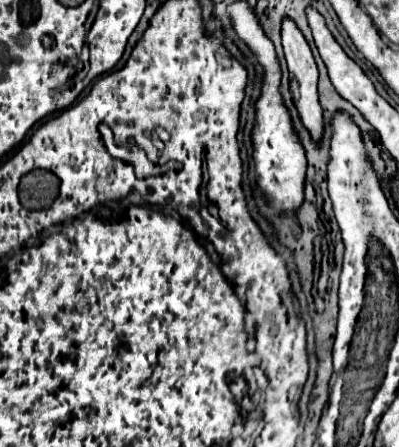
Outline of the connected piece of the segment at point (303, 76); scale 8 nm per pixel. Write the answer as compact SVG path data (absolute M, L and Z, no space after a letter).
M290 17L282 19L282 47L284 47L284 57L288 63L288 71L290 71L290 93L294 99L294 105L302 117L302 123L306 125L306 129L310 131L312 139L318 141L324 129L324 119L322 119L322 107L318 103L318 93L316 93L316 83L318 83L318 69L312 57L312 51L302 35L302 31L296 27L296 23Z

